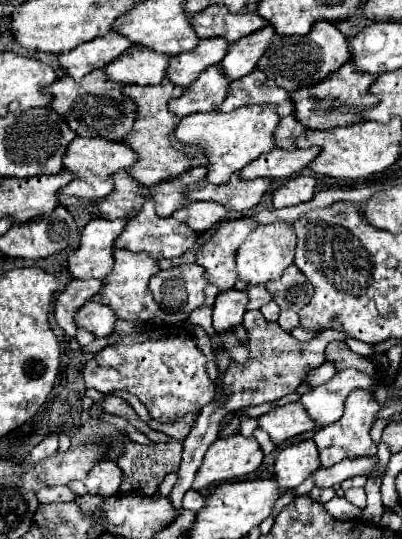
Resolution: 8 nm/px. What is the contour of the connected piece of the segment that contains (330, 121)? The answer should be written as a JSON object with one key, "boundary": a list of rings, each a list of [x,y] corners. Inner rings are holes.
{"boundary":[[[350,60],[338,72],[330,74],[324,82],[292,92],[292,100],[296,104],[294,114],[296,114],[298,122],[302,122],[306,128],[312,128],[312,130],[328,130],[334,126],[362,122],[364,120],[362,112],[378,104],[378,96],[370,94],[370,86],[374,82],[376,82],[374,74],[358,72],[354,62]]]}

